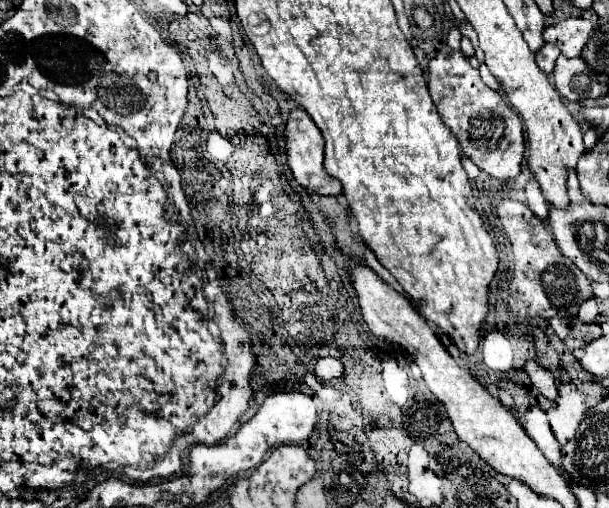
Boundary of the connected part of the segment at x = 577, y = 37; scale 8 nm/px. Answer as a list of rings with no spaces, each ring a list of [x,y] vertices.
[[[565,18],[545,26],[543,40],[559,46],[567,58],[577,58],[593,32],[593,24],[585,18]]]

